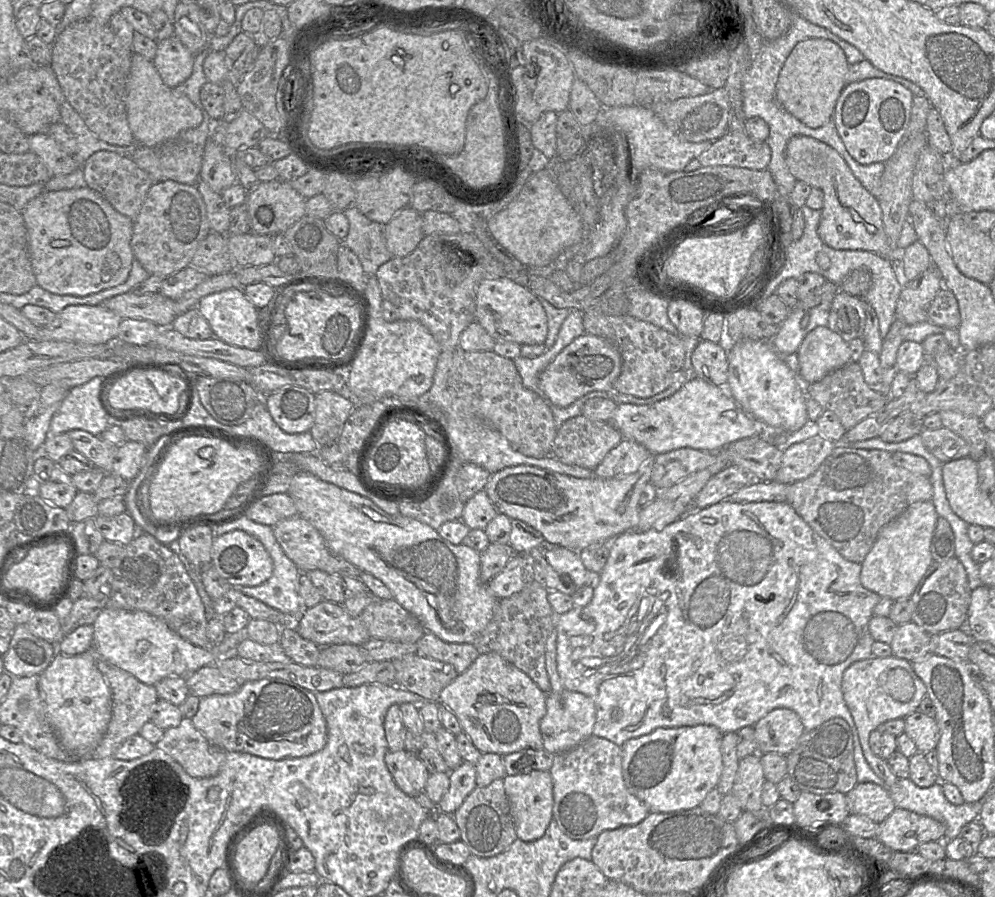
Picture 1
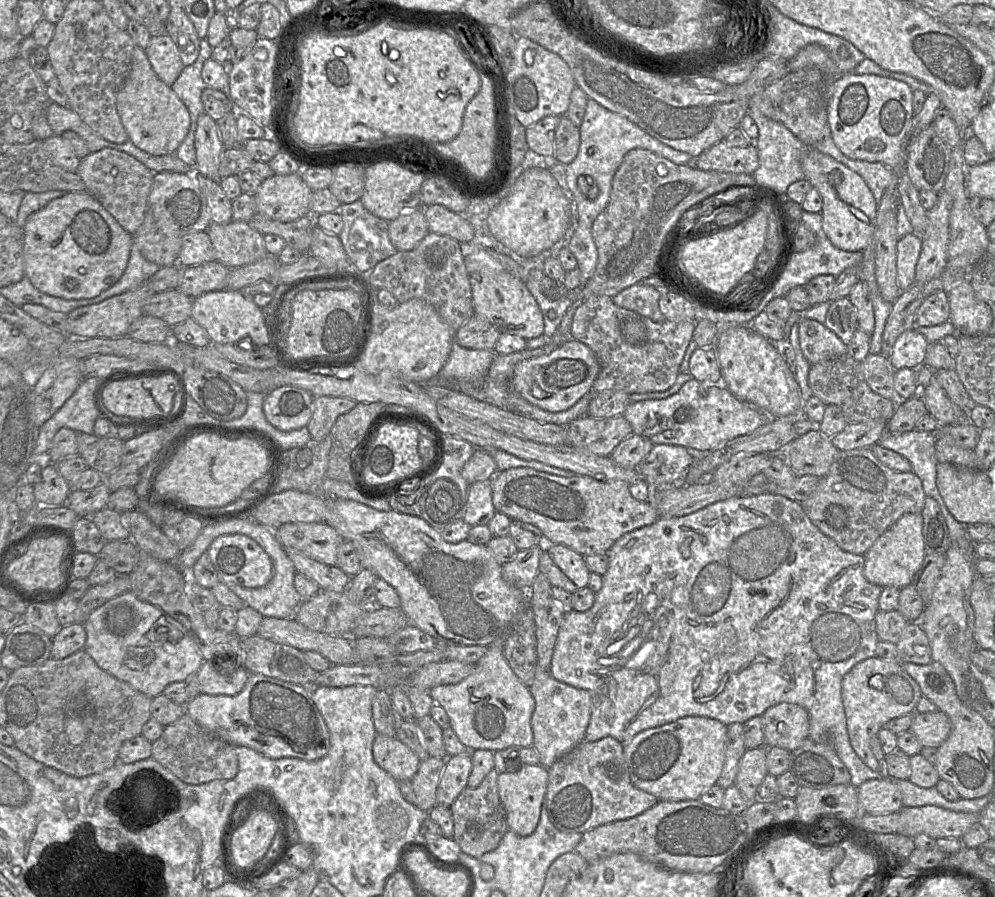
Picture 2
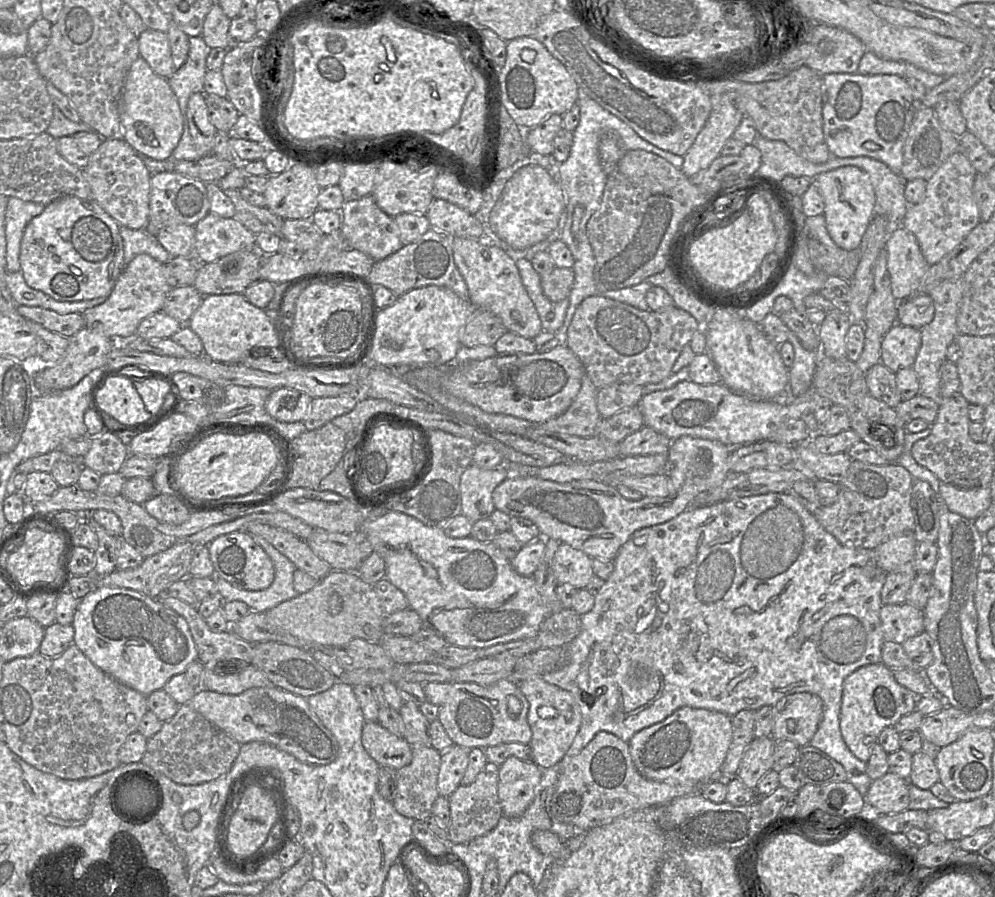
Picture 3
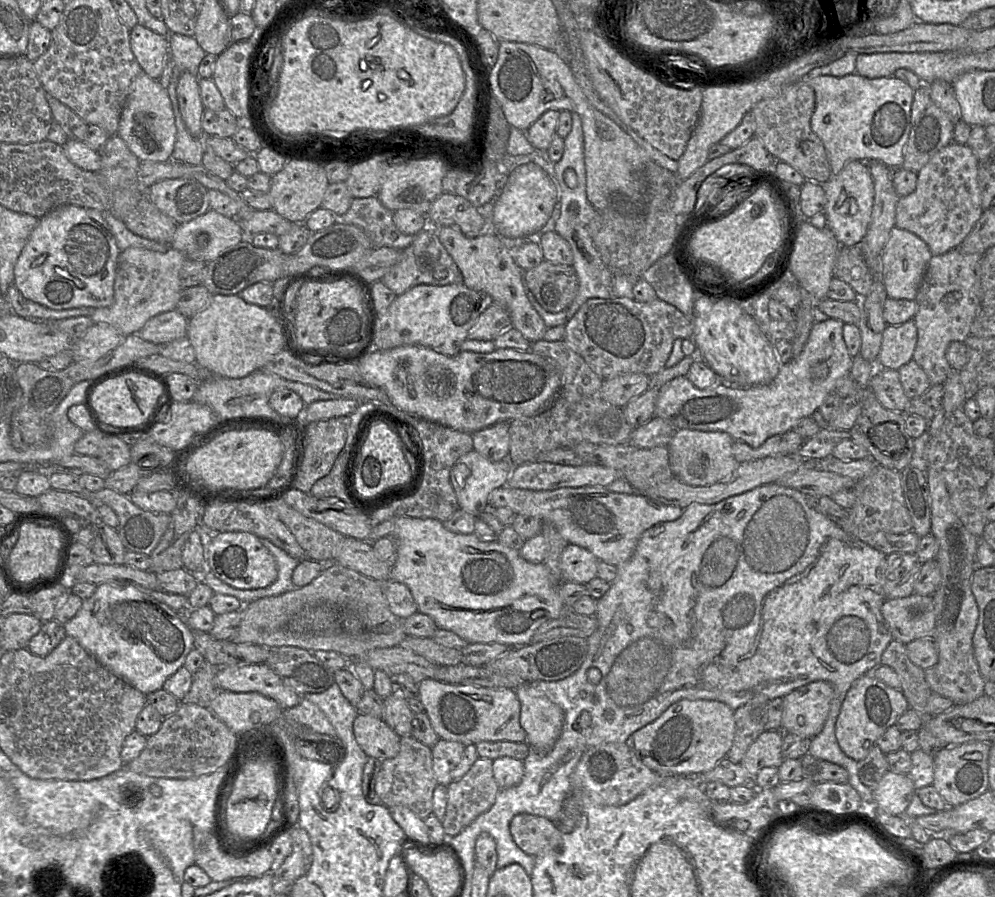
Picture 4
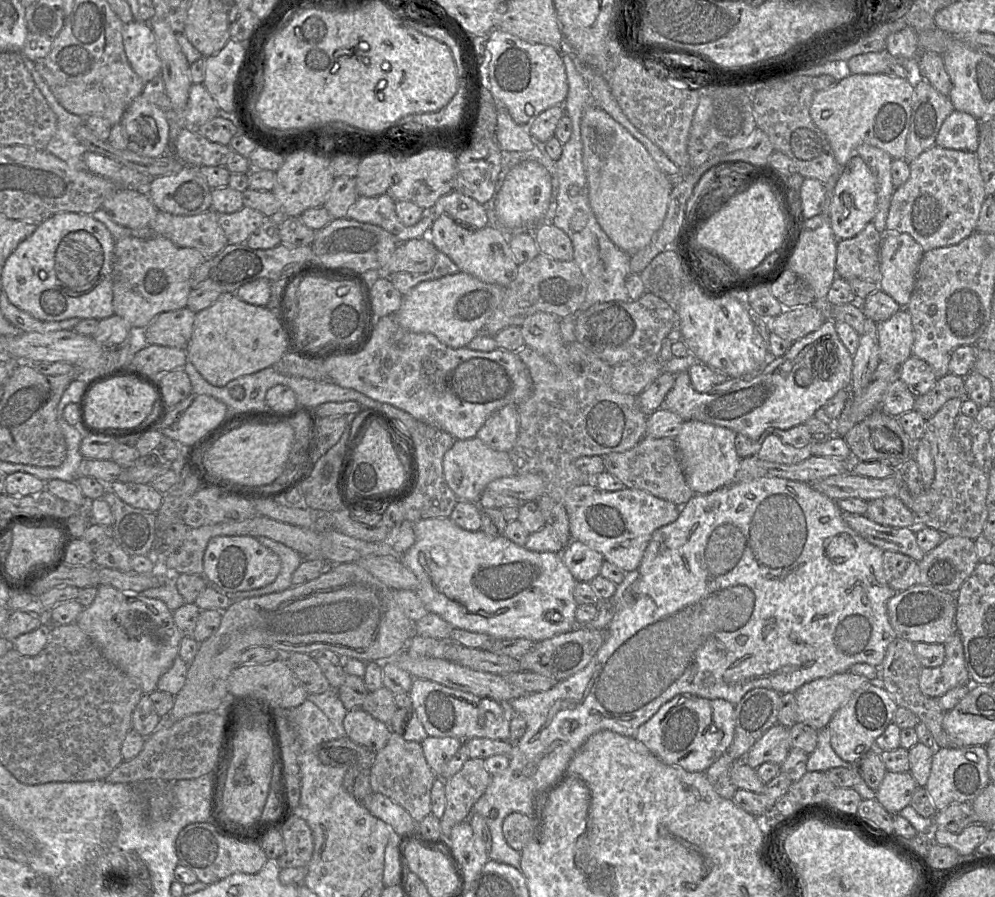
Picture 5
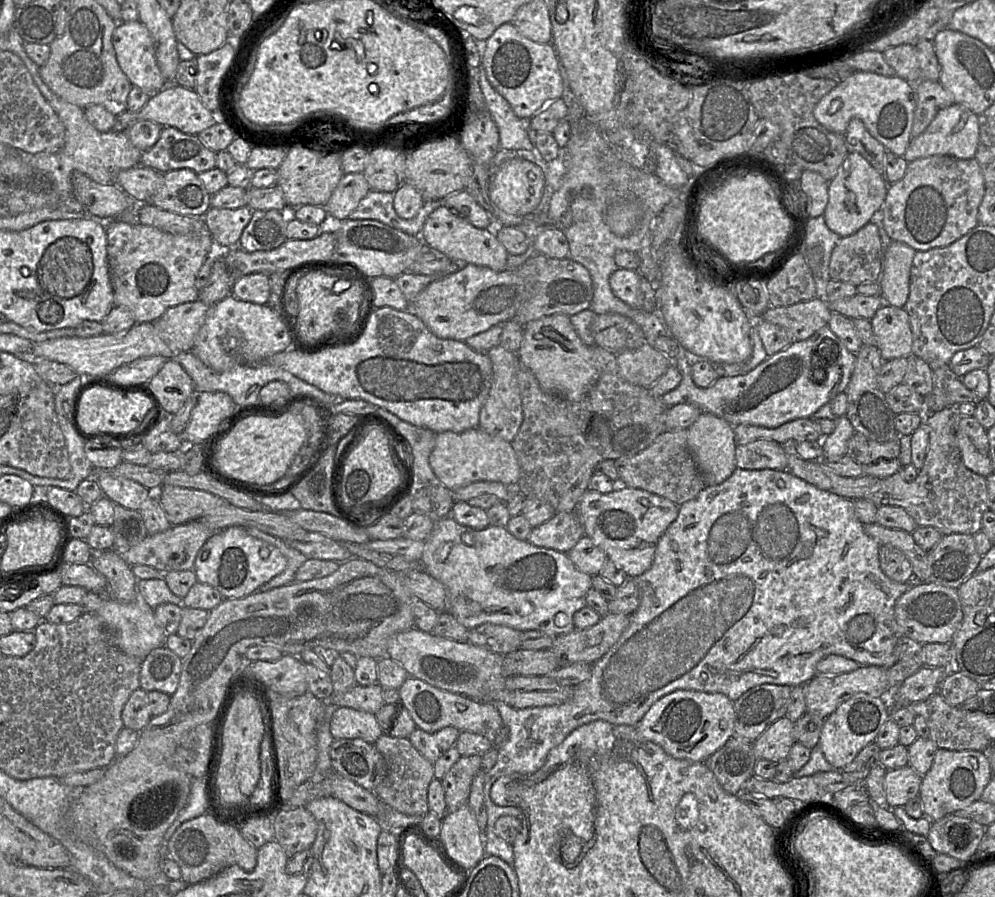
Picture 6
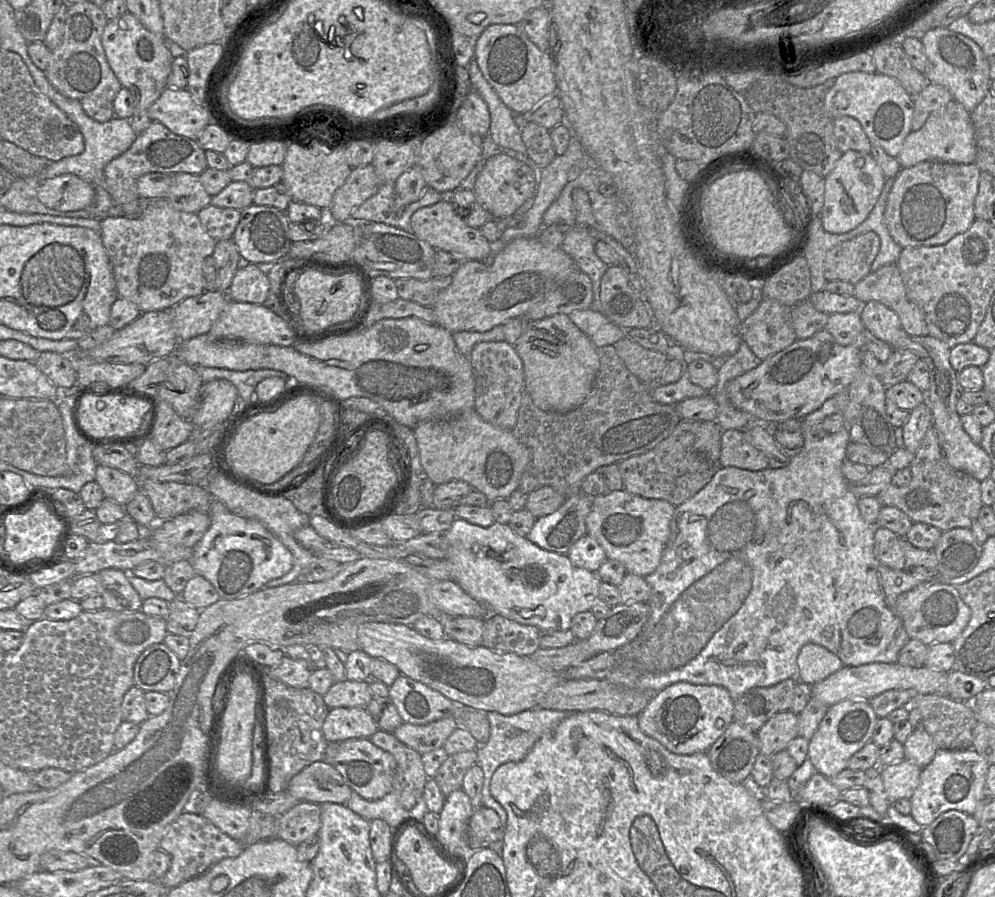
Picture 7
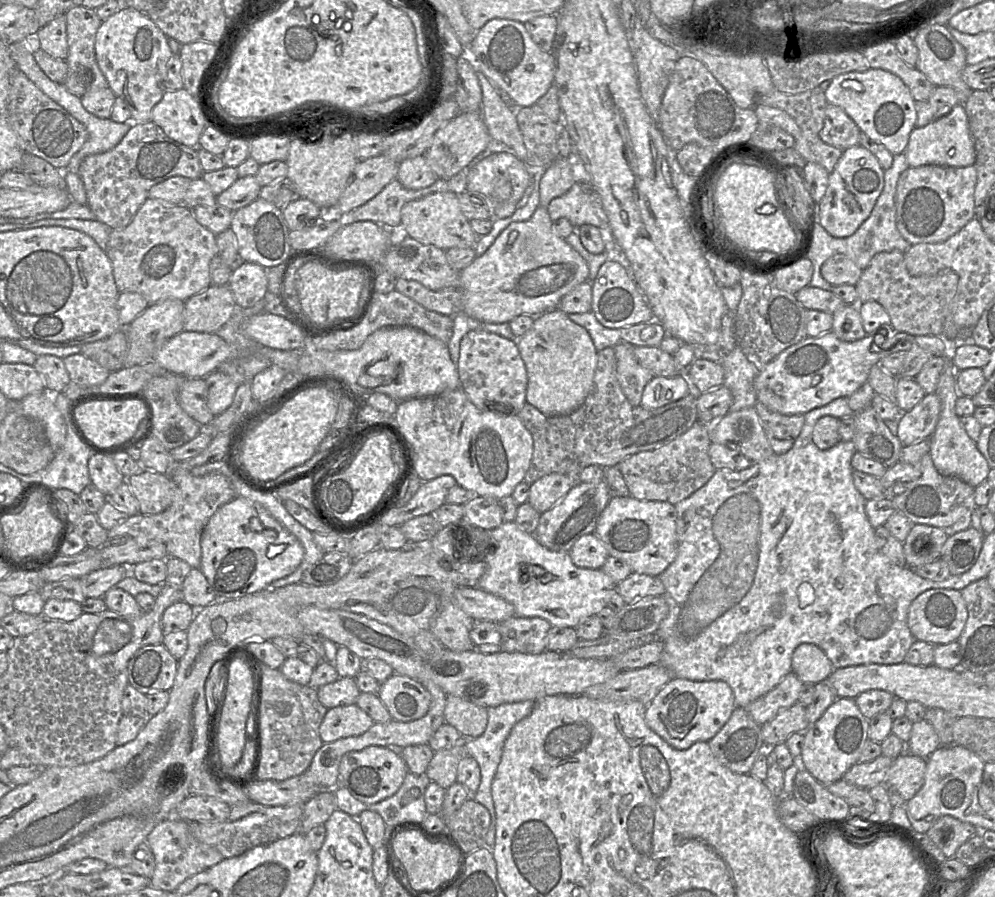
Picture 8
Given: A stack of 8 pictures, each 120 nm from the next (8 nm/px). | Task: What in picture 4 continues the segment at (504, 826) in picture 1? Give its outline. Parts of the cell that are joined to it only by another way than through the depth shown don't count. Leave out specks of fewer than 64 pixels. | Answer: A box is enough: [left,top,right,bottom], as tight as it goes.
[442,757,500,837]

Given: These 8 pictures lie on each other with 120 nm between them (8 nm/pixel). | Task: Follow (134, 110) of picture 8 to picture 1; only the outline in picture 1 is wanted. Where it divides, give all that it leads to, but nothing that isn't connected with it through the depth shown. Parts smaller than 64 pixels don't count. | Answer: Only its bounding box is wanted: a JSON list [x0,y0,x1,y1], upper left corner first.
[152,35,194,88]

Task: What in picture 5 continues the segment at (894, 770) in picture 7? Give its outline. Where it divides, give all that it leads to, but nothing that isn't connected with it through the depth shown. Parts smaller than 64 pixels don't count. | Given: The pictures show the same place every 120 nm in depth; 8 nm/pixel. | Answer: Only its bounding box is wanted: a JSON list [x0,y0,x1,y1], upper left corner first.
[876,772,918,815]

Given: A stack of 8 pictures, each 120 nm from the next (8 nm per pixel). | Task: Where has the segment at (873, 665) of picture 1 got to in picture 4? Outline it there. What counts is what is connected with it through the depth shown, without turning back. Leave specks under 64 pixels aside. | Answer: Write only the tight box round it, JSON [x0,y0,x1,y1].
[835,670,909,762]

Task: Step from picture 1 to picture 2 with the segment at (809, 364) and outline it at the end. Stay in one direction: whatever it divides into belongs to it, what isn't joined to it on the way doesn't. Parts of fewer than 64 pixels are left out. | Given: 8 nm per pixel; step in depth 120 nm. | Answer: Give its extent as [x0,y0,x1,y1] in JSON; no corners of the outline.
[798,319,847,365]

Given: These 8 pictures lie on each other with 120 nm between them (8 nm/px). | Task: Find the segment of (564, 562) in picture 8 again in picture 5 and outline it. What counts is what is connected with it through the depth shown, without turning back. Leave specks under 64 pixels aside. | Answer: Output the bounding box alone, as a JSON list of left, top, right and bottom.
[402,517,578,643]

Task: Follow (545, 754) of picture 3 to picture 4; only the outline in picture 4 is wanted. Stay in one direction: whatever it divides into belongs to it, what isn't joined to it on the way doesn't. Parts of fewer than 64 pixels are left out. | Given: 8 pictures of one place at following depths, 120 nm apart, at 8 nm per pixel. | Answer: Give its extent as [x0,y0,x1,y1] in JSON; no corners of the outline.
[514,683,565,754]

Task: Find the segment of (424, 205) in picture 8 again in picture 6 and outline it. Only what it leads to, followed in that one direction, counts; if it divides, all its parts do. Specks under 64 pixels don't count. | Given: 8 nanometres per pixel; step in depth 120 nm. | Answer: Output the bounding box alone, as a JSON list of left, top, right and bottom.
[420,206,508,272]

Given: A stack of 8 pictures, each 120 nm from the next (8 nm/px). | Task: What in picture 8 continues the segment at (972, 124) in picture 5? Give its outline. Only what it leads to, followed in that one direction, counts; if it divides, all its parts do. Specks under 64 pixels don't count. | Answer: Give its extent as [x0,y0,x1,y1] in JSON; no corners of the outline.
[904,104,974,167]

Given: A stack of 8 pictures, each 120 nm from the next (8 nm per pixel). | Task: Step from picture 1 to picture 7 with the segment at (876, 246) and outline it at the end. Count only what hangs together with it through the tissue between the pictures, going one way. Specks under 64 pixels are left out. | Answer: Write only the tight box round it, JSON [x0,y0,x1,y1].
[816,150,886,234]

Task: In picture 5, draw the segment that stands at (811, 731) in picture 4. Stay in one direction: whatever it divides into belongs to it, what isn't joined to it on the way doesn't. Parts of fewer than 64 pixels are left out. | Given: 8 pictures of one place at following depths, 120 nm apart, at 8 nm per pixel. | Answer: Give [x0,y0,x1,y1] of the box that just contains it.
[794,672,869,730]

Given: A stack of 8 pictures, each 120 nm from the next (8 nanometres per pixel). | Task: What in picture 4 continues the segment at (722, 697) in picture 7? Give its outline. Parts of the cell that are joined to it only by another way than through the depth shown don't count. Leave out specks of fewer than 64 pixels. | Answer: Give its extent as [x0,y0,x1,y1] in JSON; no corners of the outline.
[627,699,735,774]

